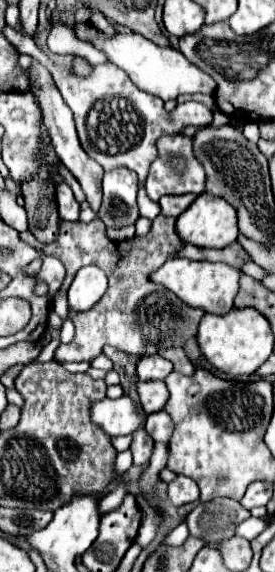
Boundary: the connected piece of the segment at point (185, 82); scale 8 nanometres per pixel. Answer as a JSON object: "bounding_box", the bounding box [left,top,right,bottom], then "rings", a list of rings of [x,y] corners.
{"bounding_box":[75,23,215,101],"rings":[[[77,23],[75,25],[75,35],[85,41],[91,43],[97,51],[105,53],[107,59],[111,63],[115,63],[117,67],[121,67],[137,87],[141,87],[143,91],[161,97],[163,101],[169,99],[177,99],[183,93],[215,93],[215,81],[205,75],[199,67],[195,67],[193,63],[189,63],[181,51],[171,49],[171,47],[159,47],[153,41],[145,39],[139,33],[115,33],[115,35],[103,35],[101,31],[97,31],[91,23]]]}

